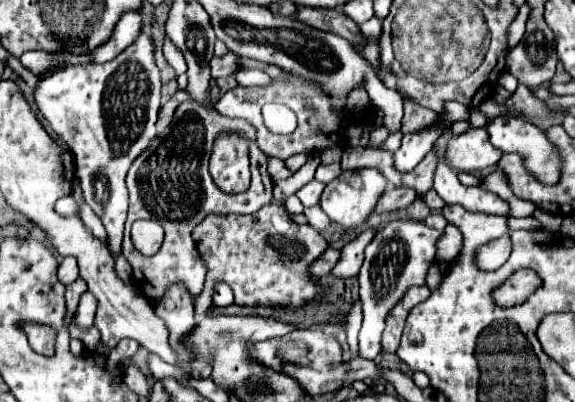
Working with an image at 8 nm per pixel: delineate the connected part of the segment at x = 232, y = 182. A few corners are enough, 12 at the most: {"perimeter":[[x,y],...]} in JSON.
{"perimeter":[[222,137],[210,175],[224,193],[250,185],[248,141]]}

